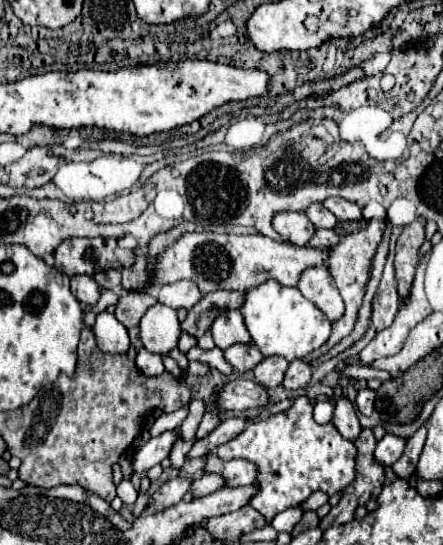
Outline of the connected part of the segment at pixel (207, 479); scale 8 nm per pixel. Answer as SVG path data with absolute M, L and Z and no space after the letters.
M204 473L198 481L194 481L190 485L190 495L192 497L204 497L204 495L210 495L214 491L220 491L222 487L226 487L226 481L224 477L216 475L216 473Z

